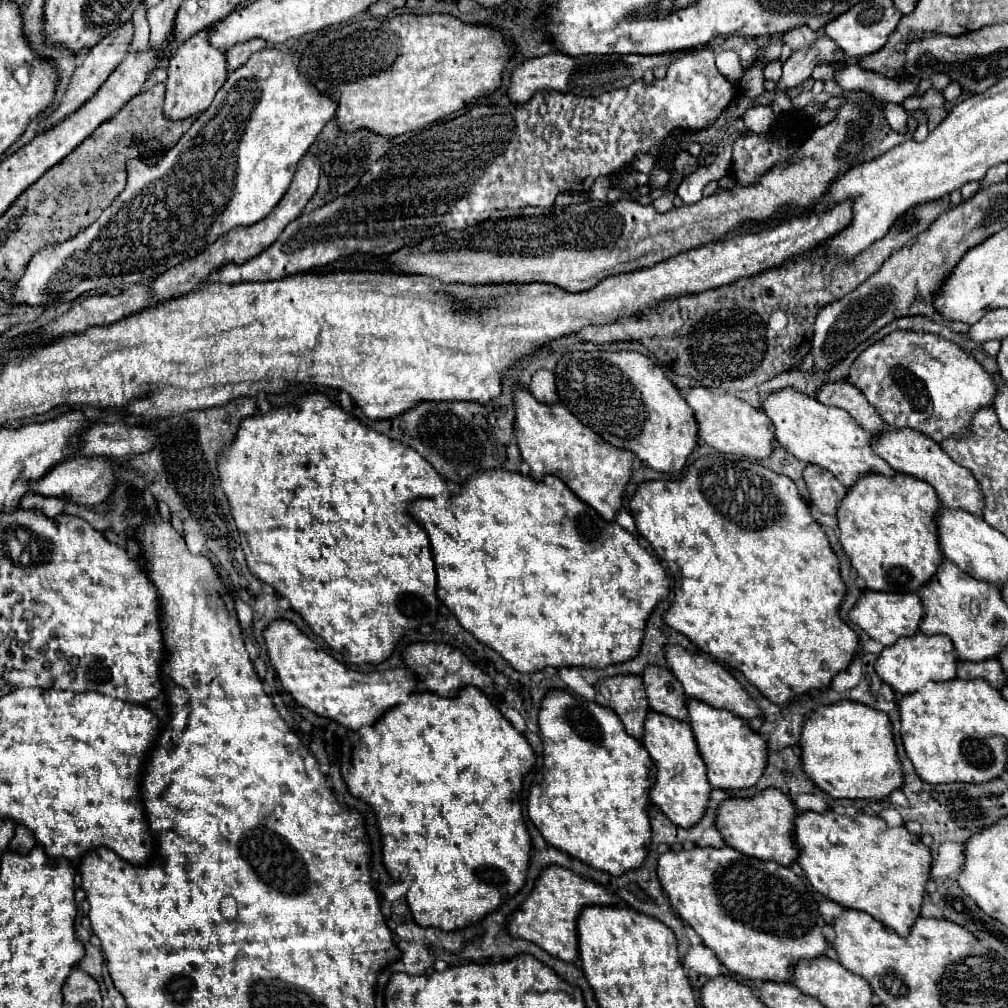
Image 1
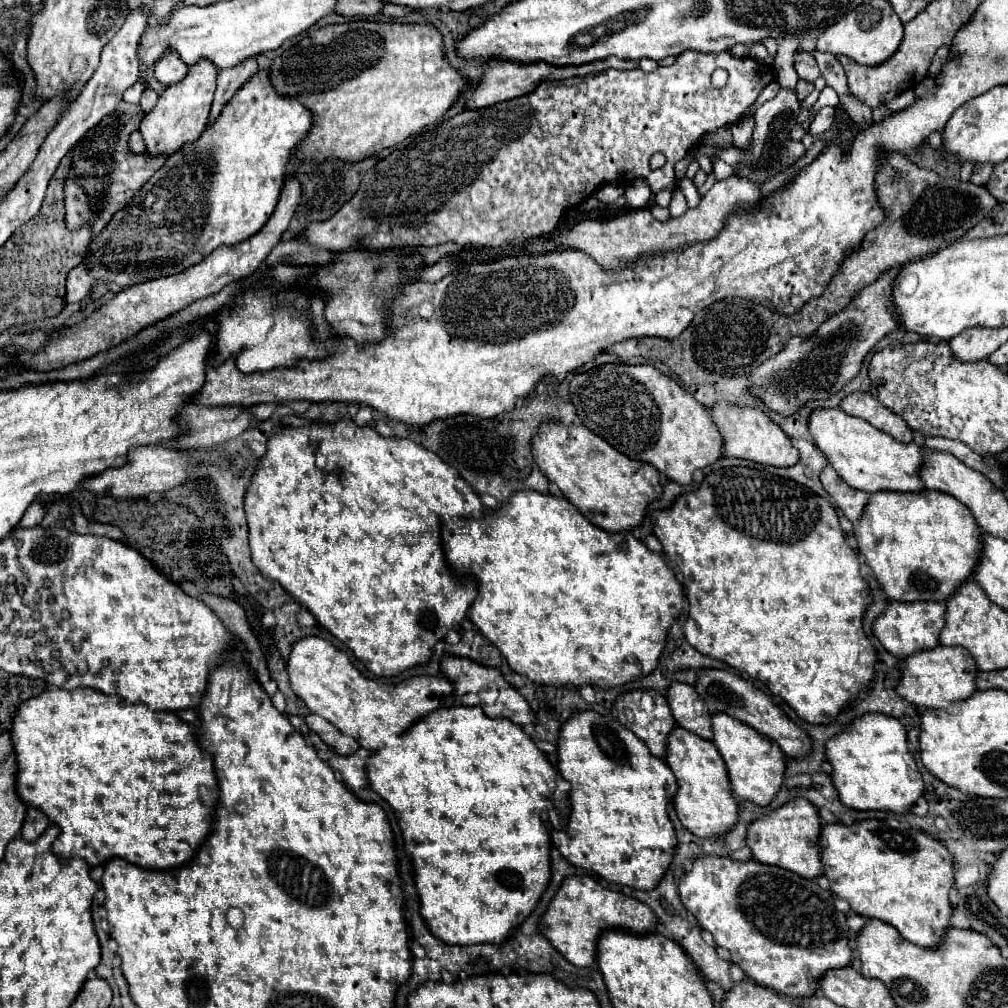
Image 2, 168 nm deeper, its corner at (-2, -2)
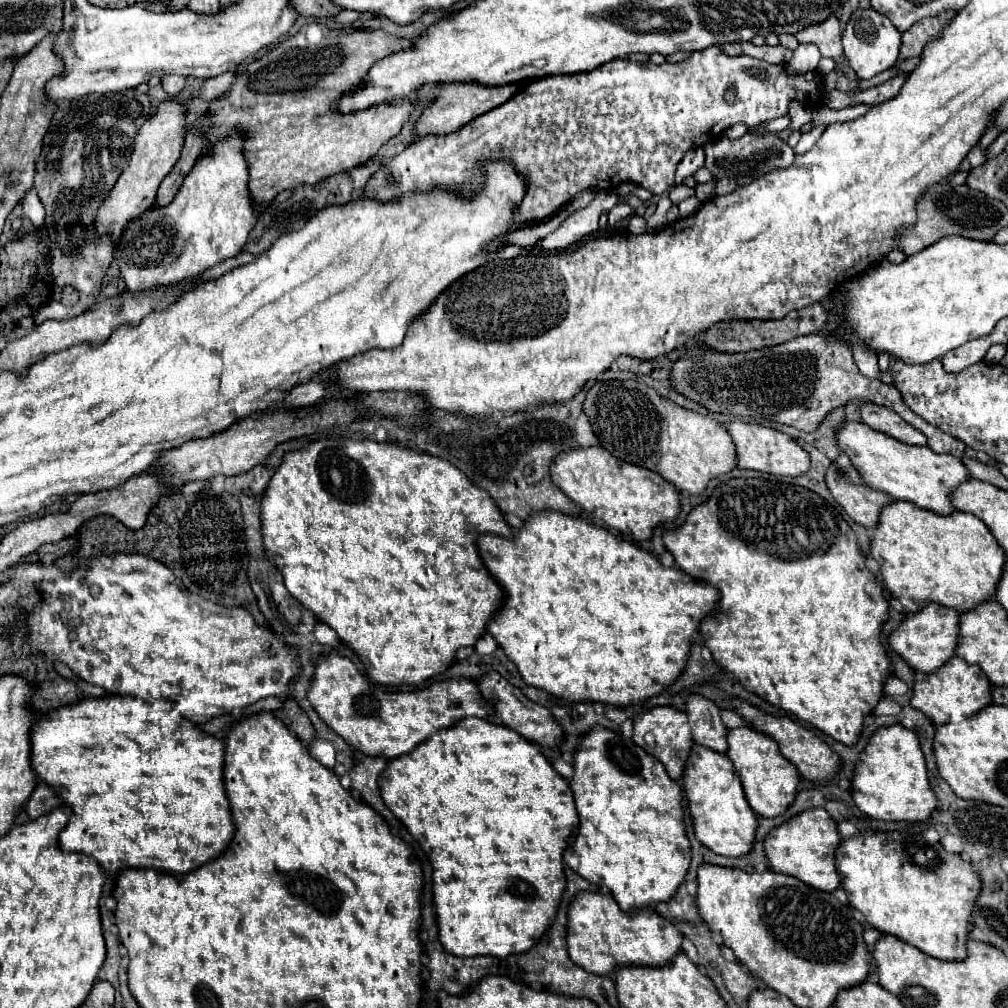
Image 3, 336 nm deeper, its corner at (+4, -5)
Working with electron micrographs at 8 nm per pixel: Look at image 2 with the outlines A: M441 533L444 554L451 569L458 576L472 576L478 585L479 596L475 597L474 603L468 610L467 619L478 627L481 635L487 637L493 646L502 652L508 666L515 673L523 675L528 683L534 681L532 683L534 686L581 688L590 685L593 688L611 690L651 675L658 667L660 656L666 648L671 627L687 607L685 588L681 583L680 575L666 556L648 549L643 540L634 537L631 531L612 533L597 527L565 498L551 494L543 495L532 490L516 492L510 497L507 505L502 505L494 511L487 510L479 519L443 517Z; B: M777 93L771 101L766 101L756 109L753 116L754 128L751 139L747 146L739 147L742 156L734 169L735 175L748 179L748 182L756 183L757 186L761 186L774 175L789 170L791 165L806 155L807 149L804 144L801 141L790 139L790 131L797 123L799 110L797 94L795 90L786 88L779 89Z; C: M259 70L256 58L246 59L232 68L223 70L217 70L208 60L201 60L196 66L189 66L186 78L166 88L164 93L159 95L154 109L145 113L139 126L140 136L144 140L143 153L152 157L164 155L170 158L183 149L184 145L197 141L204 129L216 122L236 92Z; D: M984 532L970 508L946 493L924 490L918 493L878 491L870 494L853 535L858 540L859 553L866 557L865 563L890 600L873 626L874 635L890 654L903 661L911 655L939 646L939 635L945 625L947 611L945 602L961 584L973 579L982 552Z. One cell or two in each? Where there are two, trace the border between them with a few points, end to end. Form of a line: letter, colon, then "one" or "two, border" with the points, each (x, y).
A: one
B: one
C: two, border (217, 70), (216, 85), (207, 117), (207, 125)
D: two, border (890, 601), (937, 600), (944, 602)

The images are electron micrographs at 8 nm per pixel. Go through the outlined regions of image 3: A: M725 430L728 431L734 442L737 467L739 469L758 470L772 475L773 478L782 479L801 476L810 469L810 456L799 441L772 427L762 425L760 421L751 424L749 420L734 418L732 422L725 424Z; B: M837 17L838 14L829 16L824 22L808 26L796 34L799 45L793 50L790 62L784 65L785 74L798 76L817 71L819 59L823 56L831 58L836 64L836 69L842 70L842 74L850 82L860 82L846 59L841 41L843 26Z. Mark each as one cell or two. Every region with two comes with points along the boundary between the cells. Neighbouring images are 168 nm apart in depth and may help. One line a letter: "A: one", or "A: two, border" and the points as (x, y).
A: one
B: two, border (799, 43), (812, 43), (818, 49), (821, 56)

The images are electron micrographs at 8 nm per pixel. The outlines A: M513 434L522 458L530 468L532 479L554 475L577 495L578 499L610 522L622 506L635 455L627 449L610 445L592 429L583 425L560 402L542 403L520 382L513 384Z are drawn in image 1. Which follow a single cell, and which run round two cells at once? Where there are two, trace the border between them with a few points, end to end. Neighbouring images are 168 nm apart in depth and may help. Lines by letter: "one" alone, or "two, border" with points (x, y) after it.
A: one

